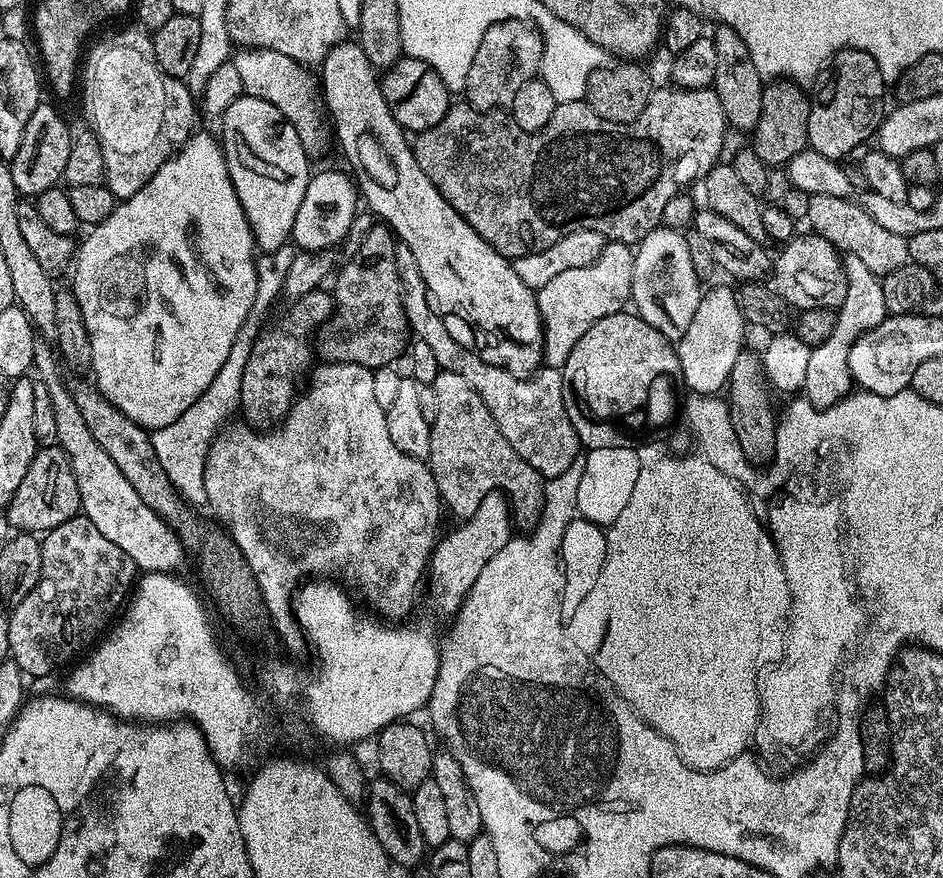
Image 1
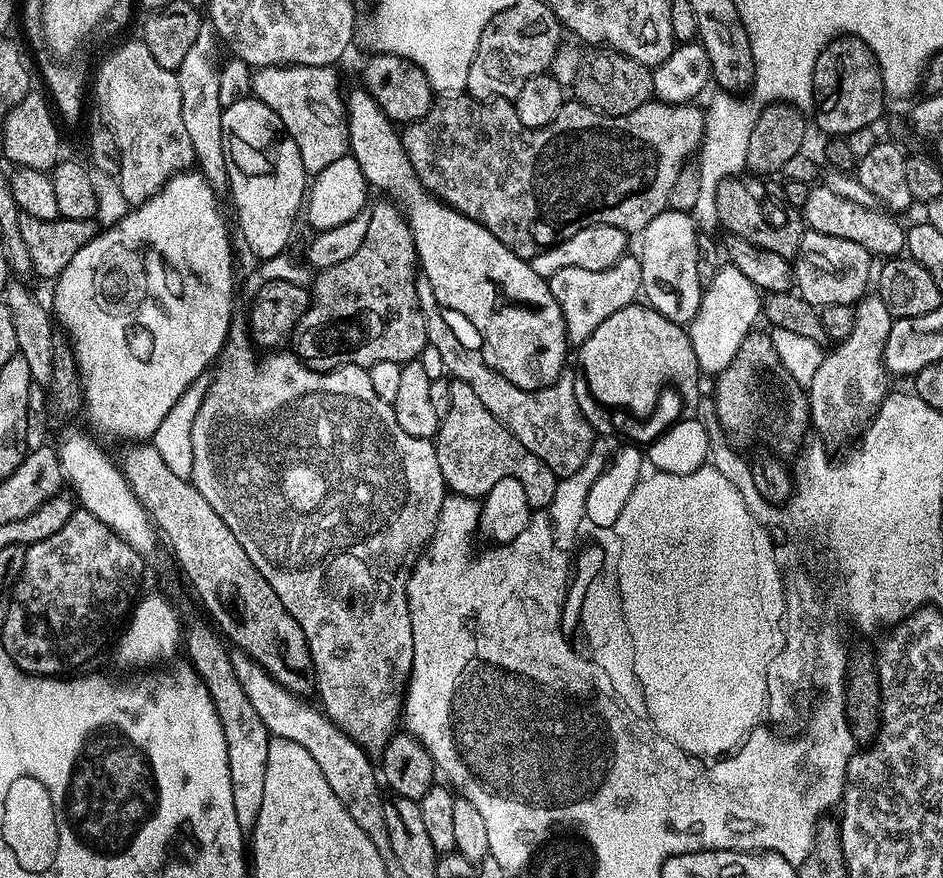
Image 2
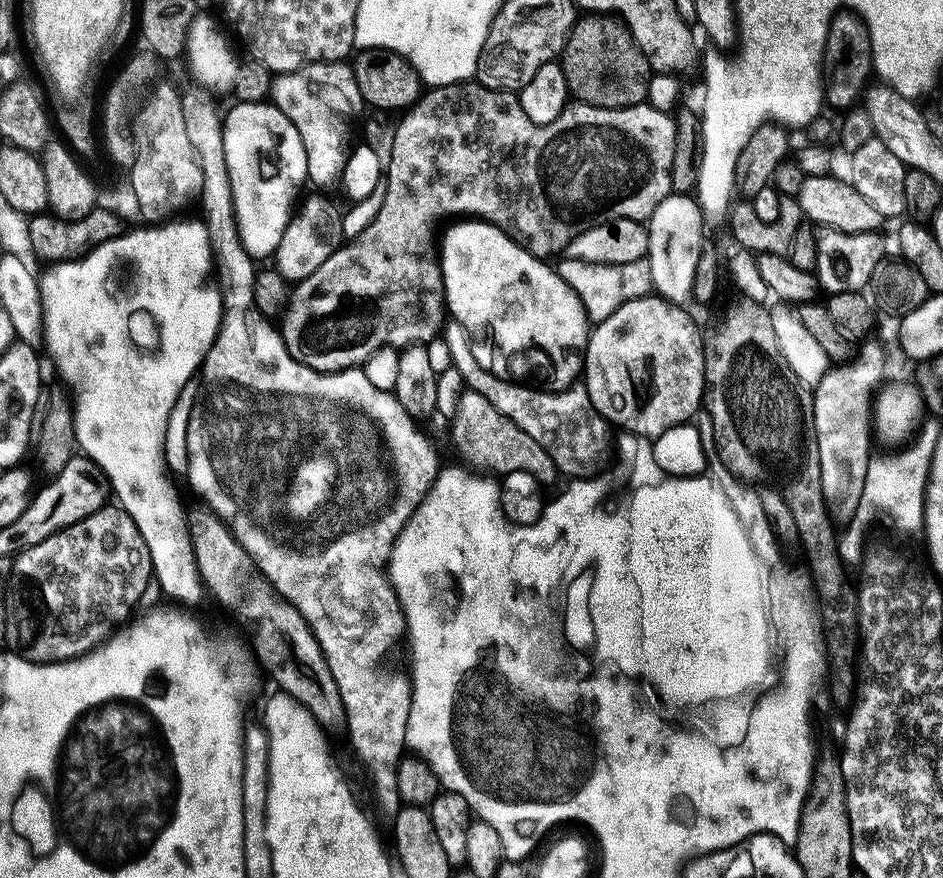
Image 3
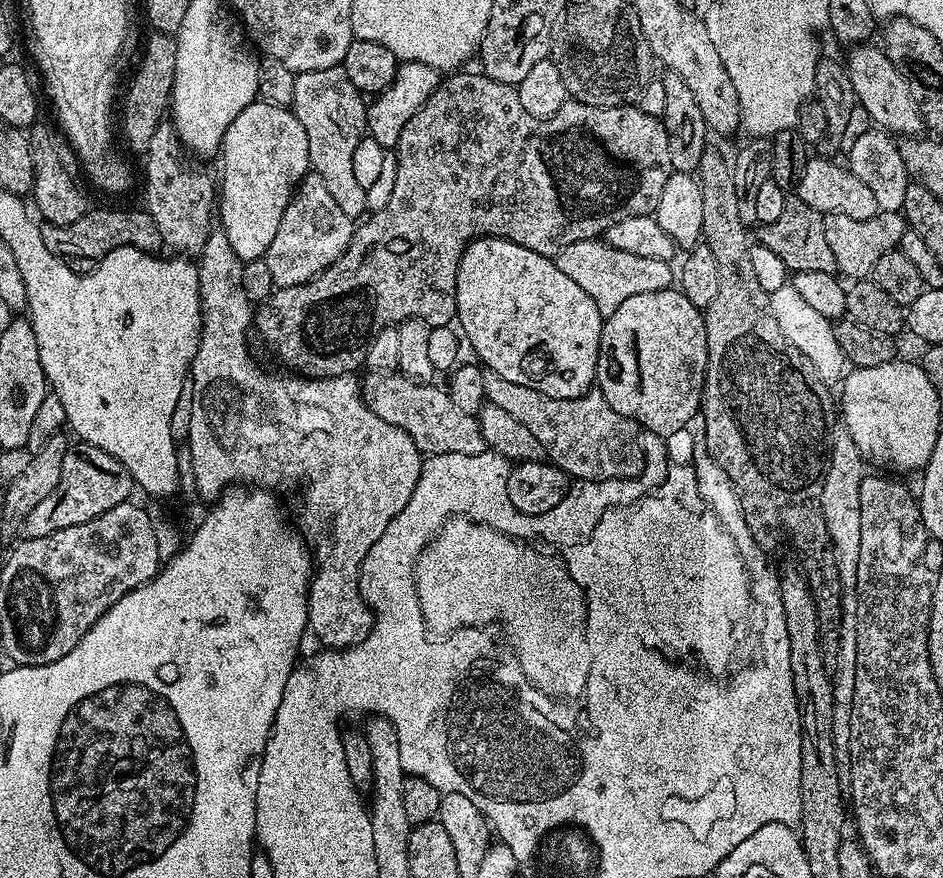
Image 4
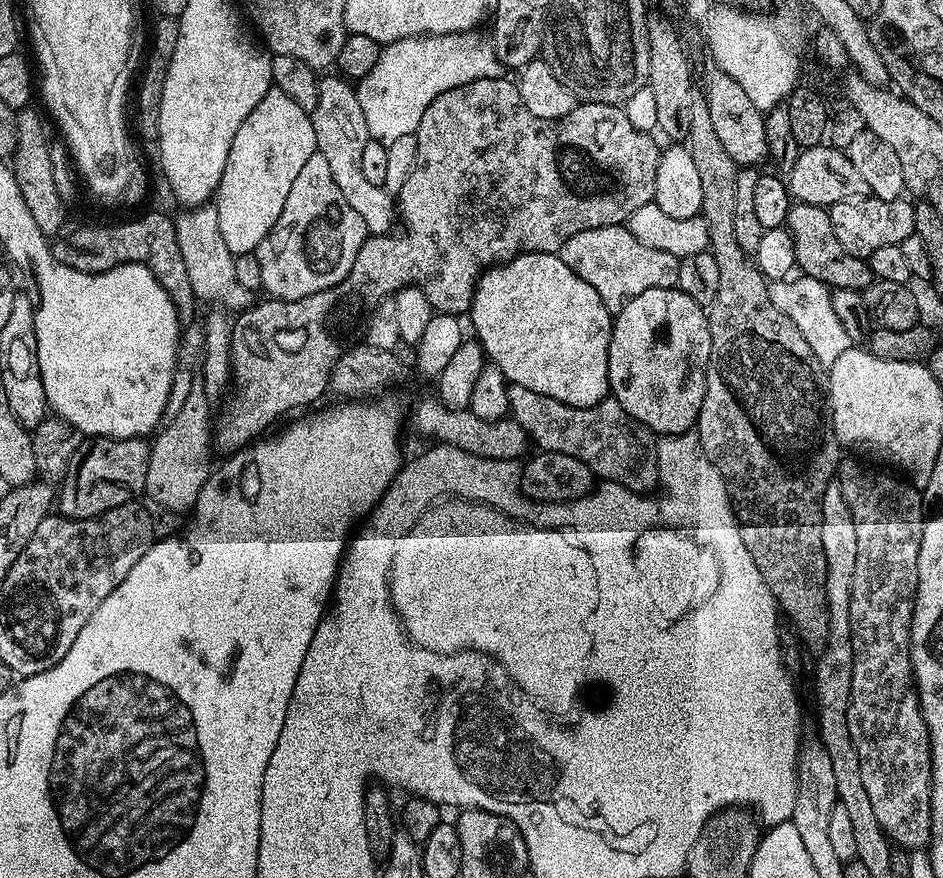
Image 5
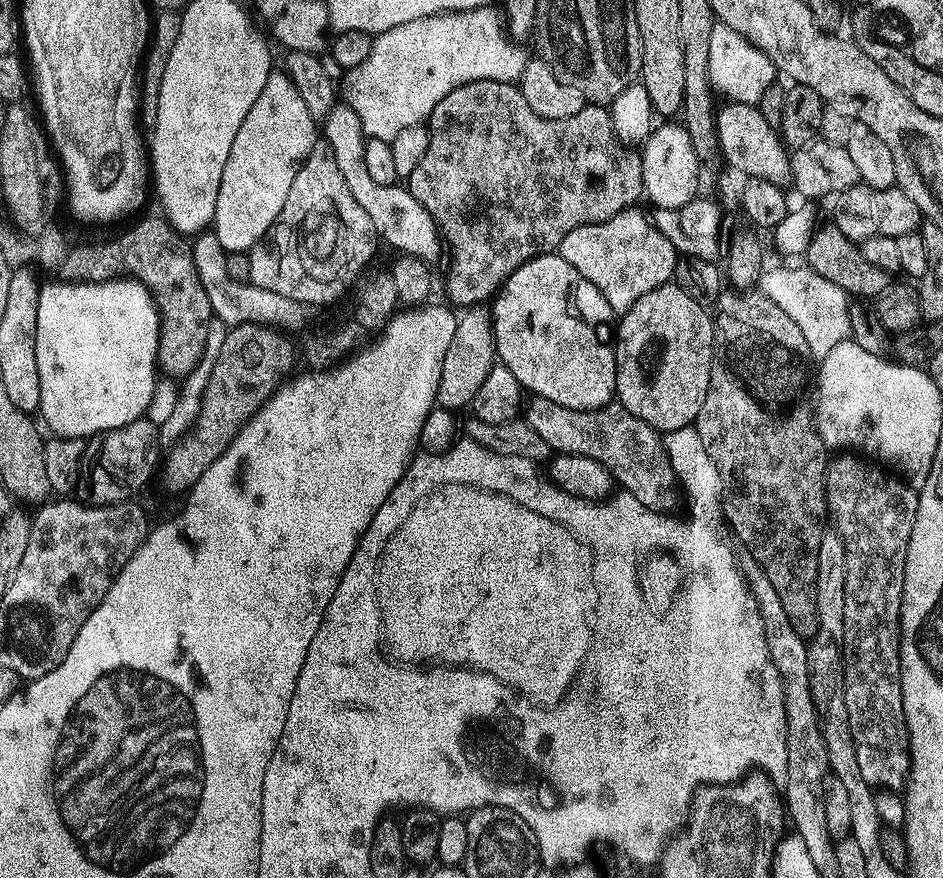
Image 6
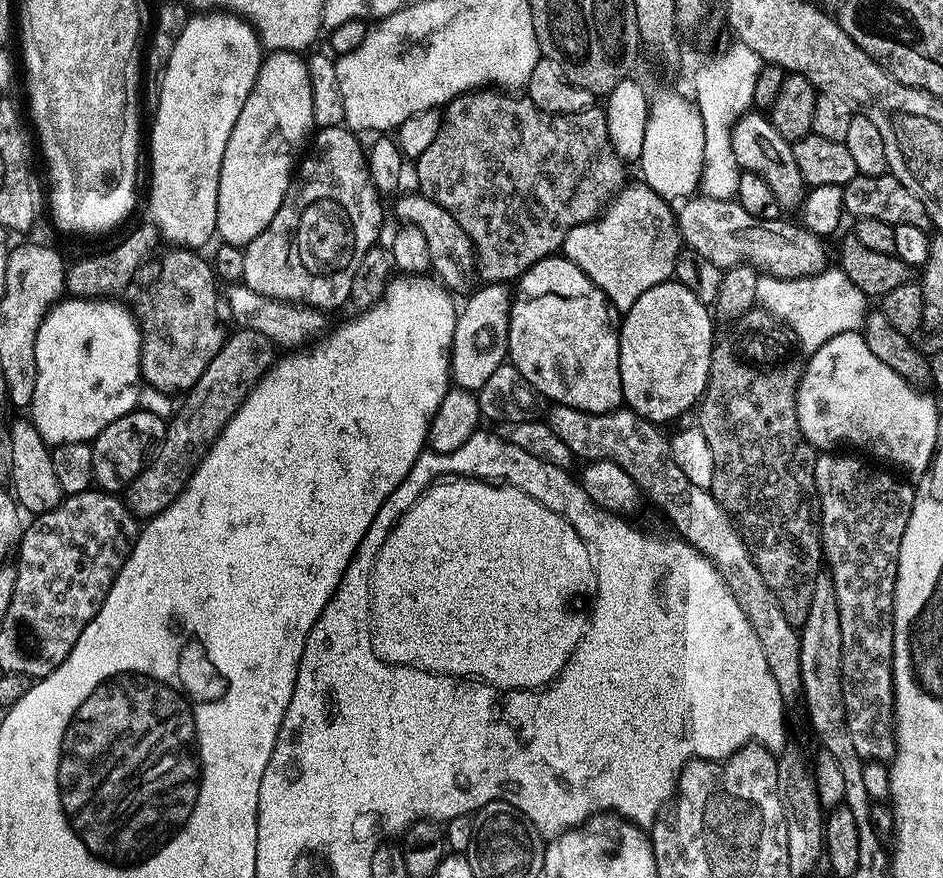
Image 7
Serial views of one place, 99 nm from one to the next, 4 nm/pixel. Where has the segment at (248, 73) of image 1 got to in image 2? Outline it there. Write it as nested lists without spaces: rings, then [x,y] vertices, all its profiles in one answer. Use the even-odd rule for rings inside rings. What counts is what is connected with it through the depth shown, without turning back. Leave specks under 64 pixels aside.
[[[275,64],[269,68],[257,68],[252,74],[251,95],[262,101],[286,126],[288,133],[294,138],[298,146],[298,154],[302,158],[305,173],[317,174],[338,161],[343,156],[349,155],[348,147],[348,118],[346,115],[346,96],[340,93],[340,80],[336,77],[335,67],[329,66],[302,66],[301,64]]]

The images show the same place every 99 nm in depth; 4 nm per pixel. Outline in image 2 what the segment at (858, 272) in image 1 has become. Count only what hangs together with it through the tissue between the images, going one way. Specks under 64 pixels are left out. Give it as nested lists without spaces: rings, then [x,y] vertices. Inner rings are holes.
[[[868,294],[856,301],[854,305],[856,317],[854,326],[845,340],[839,341],[832,353],[825,355],[820,361],[818,370],[814,373],[812,381],[806,385],[808,394],[808,411],[810,424],[824,436],[848,436],[859,433],[868,421],[876,415],[880,403],[884,400],[884,375],[886,369],[882,363],[884,343],[892,329],[893,316],[886,310],[886,302],[882,302],[879,294]]]

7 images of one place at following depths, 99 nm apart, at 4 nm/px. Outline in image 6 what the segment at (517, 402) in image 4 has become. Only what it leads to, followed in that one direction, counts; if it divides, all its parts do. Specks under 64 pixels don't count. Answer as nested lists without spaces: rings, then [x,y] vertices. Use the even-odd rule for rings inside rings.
[[[541,396],[535,397],[531,402],[533,404],[529,408],[527,405],[526,408],[526,421],[537,432],[537,435],[542,437],[542,441],[549,445],[553,453],[585,456],[602,462],[602,466],[610,470],[613,481],[623,491],[638,498],[642,506],[655,512],[671,513],[675,509],[672,507],[679,502],[680,496],[682,500],[682,485],[676,479],[674,466],[670,466],[670,458],[664,449],[661,433],[651,428],[646,422],[642,422],[642,418],[634,418],[634,414],[630,414],[630,410],[626,410],[619,402],[594,410],[570,410],[570,406],[558,406],[558,402],[550,402]]]

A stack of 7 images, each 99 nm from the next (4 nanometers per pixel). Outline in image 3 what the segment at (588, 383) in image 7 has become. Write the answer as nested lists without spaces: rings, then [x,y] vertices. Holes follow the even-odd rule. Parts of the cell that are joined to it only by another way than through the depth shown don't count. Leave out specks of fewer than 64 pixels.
[[[468,218],[463,222],[456,222],[453,228],[443,229],[442,247],[439,249],[440,272],[444,275],[444,303],[446,312],[455,323],[461,324],[473,341],[481,340],[484,348],[488,351],[487,363],[492,369],[492,373],[503,380],[514,380],[518,384],[527,384],[535,386],[537,389],[545,392],[563,392],[565,388],[571,388],[577,383],[584,366],[584,352],[588,349],[588,338],[590,335],[590,321],[584,313],[582,302],[574,290],[564,281],[559,271],[552,268],[551,263],[545,262],[539,256],[532,256],[524,249],[521,244],[516,244],[500,228],[495,228],[493,224],[481,222],[476,218]]]

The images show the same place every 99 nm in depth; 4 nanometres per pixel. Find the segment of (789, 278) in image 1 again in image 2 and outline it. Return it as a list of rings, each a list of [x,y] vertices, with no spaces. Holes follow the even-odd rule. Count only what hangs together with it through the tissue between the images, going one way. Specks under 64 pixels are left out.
[[[805,231],[800,248],[794,257],[794,288],[808,304],[855,305],[865,295],[868,275],[873,275],[873,257],[858,242],[846,242],[844,238],[830,238],[826,234]]]

